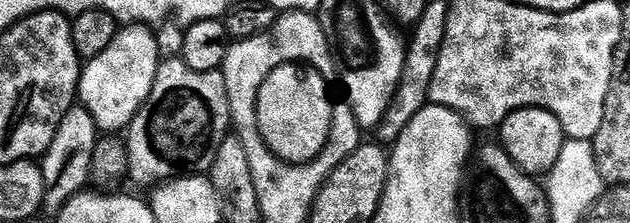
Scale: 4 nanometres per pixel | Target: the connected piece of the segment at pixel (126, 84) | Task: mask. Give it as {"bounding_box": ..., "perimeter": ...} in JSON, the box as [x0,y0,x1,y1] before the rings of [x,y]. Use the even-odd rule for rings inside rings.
{"bounding_box":[93,26,160,134],"perimeter":[[[126,26],[114,39],[114,44],[101,56],[101,63],[114,68],[107,74],[106,80],[114,84],[118,92],[111,96],[98,96],[94,100],[93,115],[99,129],[111,128],[111,133],[118,134],[121,128],[130,124],[130,119],[142,108],[142,103],[150,96],[150,91],[155,91],[158,73],[160,71],[160,59],[158,60],[158,40],[153,36],[151,29],[146,26]]]}

